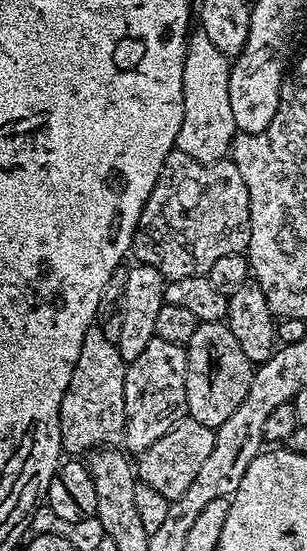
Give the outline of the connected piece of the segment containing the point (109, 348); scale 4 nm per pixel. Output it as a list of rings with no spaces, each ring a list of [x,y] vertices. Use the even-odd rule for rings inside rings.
[[[91,327],[84,335],[80,359],[76,359],[74,364],[58,416],[62,448],[67,454],[86,455],[103,447],[117,446],[122,441],[126,430],[124,383],[127,364],[120,359],[117,344],[109,341],[97,327]]]

